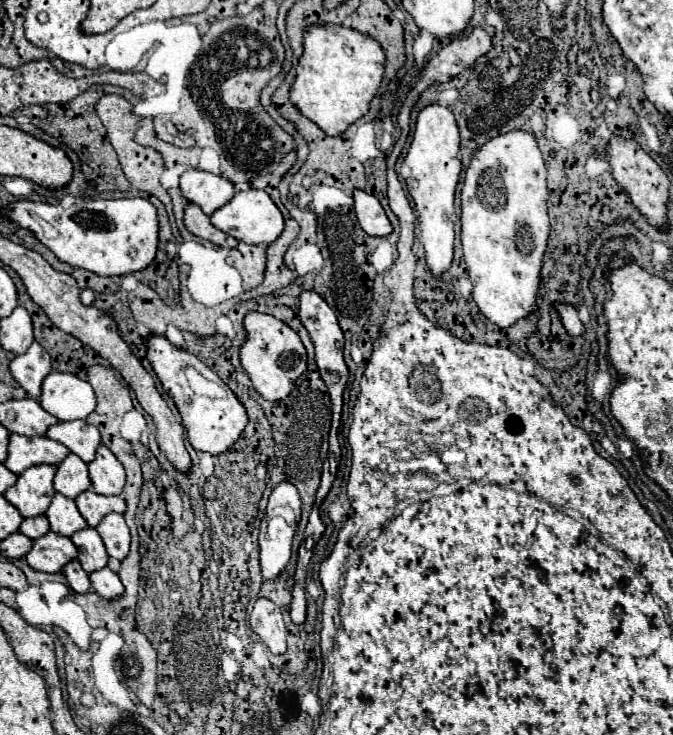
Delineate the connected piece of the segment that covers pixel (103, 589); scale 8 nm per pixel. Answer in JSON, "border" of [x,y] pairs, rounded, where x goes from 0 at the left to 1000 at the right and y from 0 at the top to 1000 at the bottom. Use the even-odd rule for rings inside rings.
{"border":[[[160,770],[152,773],[152,776],[143,776],[134,781],[134,792],[137,792],[137,800],[152,811],[152,814],[160,814],[160,816],[169,816],[175,814],[181,805],[184,805],[184,797],[175,786],[172,778],[166,778]]]}

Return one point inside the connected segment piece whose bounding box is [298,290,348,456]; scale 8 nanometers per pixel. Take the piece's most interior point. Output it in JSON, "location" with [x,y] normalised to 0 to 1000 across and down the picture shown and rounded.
{"location":[471,431]}

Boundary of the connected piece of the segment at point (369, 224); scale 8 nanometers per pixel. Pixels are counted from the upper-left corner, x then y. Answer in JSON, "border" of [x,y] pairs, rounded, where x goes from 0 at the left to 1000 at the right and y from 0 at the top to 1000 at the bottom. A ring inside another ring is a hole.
{"border":[[[526,259],[526,288],[547,321],[577,321],[582,316],[582,305],[559,267],[541,259]]]}

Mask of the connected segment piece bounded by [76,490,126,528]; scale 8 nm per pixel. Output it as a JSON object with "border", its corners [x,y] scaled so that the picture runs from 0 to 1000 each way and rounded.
{"border":[[[128,667],[128,669],[116,672],[113,675],[113,688],[116,688],[122,705],[137,718],[143,718],[146,710],[158,699],[163,699],[163,697],[184,697],[184,691],[187,691],[181,675],[152,675],[152,672],[143,672],[140,667]]]}

